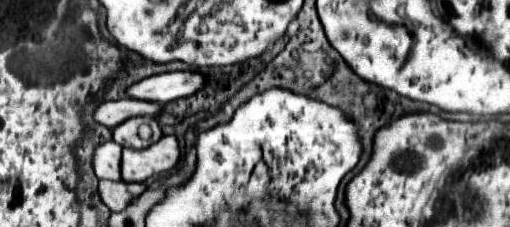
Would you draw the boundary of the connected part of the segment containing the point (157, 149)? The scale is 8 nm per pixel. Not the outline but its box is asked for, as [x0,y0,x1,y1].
[121,135,179,183]

